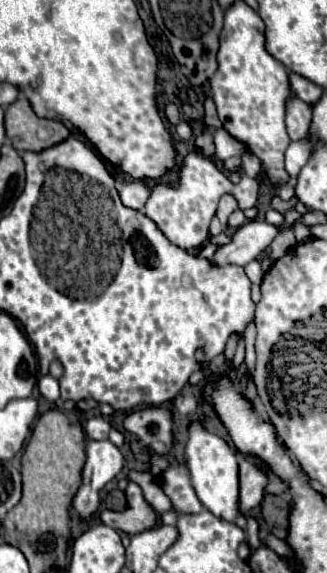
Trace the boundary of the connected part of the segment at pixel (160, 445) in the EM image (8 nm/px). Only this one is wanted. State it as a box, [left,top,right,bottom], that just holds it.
[122,407,174,477]

